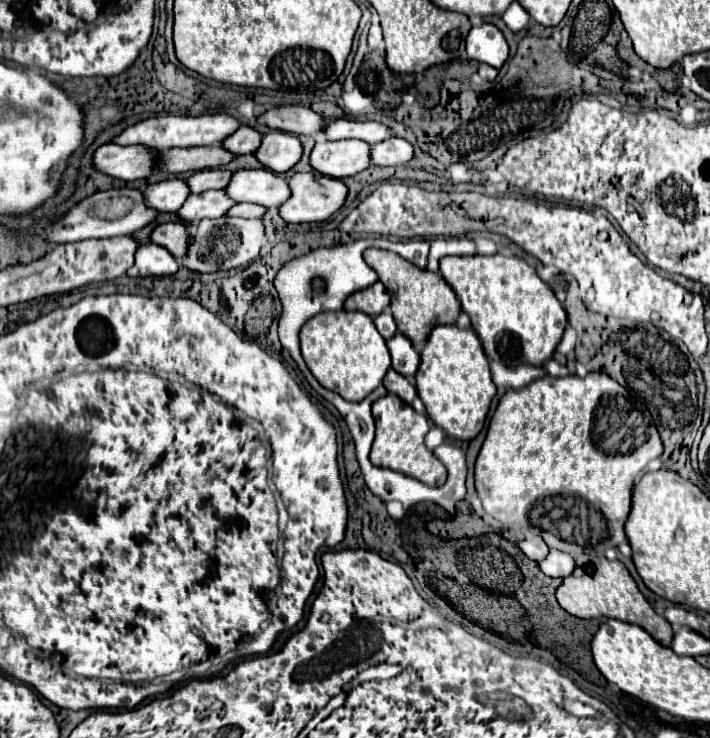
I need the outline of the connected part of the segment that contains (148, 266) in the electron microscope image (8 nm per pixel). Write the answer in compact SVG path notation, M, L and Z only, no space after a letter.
M144 243L134 255L134 265L126 271L128 277L148 277L148 275L174 275L178 271L176 259L156 243Z

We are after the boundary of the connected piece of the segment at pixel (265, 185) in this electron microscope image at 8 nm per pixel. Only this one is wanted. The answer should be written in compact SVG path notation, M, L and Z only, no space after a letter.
M268 169L234 171L224 191L236 203L256 203L262 207L278 207L290 197L286 179L276 177Z

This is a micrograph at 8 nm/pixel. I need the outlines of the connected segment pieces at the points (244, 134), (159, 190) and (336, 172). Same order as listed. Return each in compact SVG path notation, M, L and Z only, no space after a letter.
M240 127L238 131L234 131L230 137L226 137L226 141L222 143L222 149L234 153L234 155L242 155L242 153L254 153L256 147L260 145L260 133L250 133L248 129L252 127Z
M166 179L160 183L152 183L142 189L144 205L152 207L160 213L174 213L182 207L186 197L190 195L186 183L182 179Z
M318 141L310 153L310 165L322 175L344 179L364 171L370 163L370 145L364 141Z

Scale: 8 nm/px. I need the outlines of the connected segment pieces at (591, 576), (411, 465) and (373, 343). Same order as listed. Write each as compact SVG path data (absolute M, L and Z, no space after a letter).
M590 555L578 557L574 573L562 581L562 585L556 591L556 599L562 605L562 609L566 609L574 617L580 617L580 619L592 619L592 617L620 619L626 623L640 625L660 645L664 645L664 647L672 645L674 633L672 633L670 623L652 609L652 605L638 591L636 581L632 579L630 571L620 561L608 561L606 557L590 557Z
M386 395L372 403L372 415L376 421L376 437L370 451L370 461L376 467L386 467L404 475L410 475L424 485L440 487L446 481L444 465L434 457L434 453L424 445L424 437L430 429L428 417L416 413L410 405L406 405L396 395Z
M328 311L312 317L300 331L302 357L318 379L318 383L330 391L336 391L346 401L362 401L372 393L390 369L390 353L386 341L378 333L374 321L366 313Z

